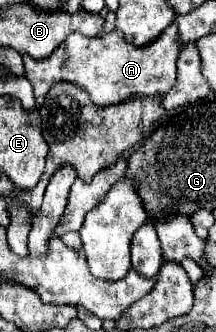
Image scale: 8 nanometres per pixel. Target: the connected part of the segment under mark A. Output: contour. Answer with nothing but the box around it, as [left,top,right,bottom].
[23,25,181,109]

